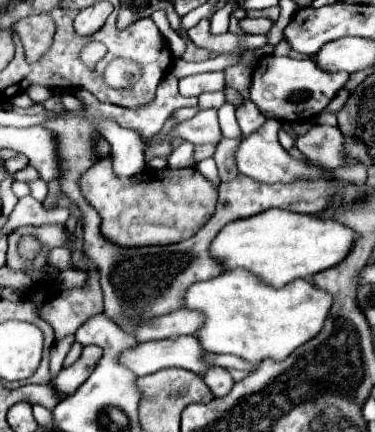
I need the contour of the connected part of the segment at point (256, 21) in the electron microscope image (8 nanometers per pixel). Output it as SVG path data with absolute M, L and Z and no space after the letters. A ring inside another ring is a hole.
M244 18L238 22L242 32L246 34L268 34L268 30L272 28L272 20L268 18Z

